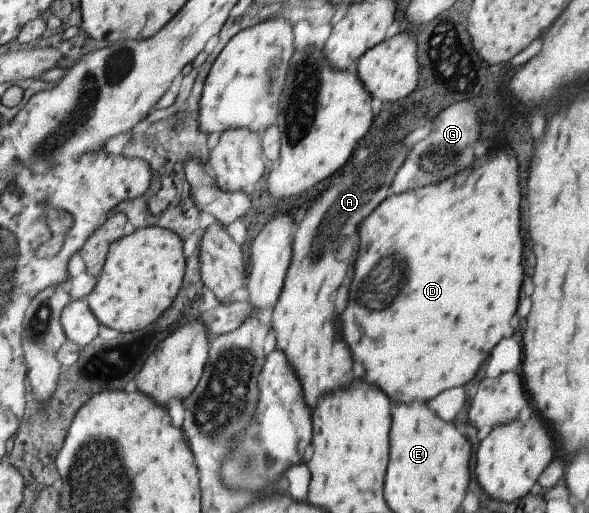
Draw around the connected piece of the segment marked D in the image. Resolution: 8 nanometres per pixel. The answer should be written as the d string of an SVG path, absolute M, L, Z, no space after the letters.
M501 149L493 153L487 161L475 161L471 169L459 171L453 177L447 177L443 181L401 195L393 194L383 201L379 209L367 219L367 225L363 225L361 241L367 241L367 249L361 251L357 267L355 267L357 273L355 273L355 289L351 289L351 309L343 313L345 337L347 337L347 343L351 345L351 351L355 353L355 359L361 359L361 363L365 365L367 381L379 385L391 399L401 401L403 397L409 397L409 401L415 401L415 399L431 401L451 387L467 385L471 379L475 379L481 365L491 357L491 351L499 345L499 341L515 335L511 321L517 313L521 287L525 283L525 267L523 267L525 241L521 233L521 201L523 201L521 195L523 193L521 193L519 183L521 183L521 177L519 177L519 163L517 163L515 151Z

